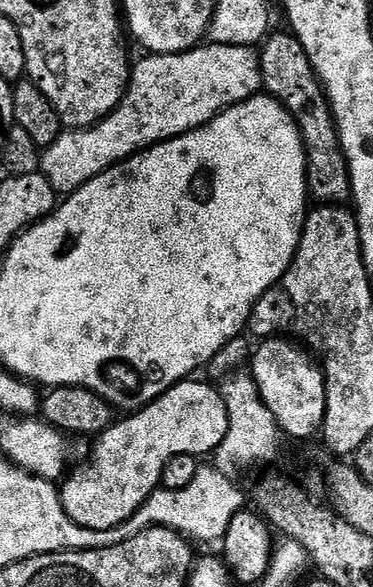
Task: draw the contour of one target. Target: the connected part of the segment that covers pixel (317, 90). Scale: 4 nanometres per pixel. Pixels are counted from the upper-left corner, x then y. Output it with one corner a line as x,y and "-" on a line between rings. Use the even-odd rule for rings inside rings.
272,32
261,45
263,89
282,102
299,124
303,142
307,146
307,185
312,198
319,203
343,203
352,196
351,172
347,170
347,157
339,142
339,127
331,112
331,103
323,90
323,82
315,73
305,47
294,33

